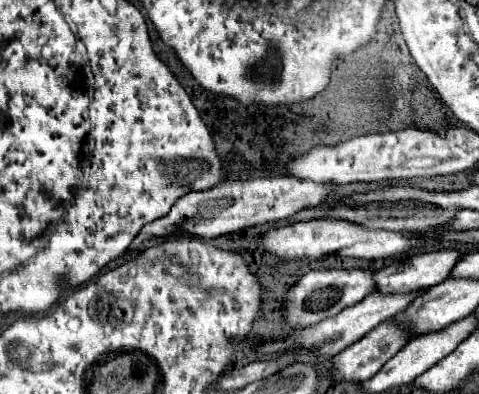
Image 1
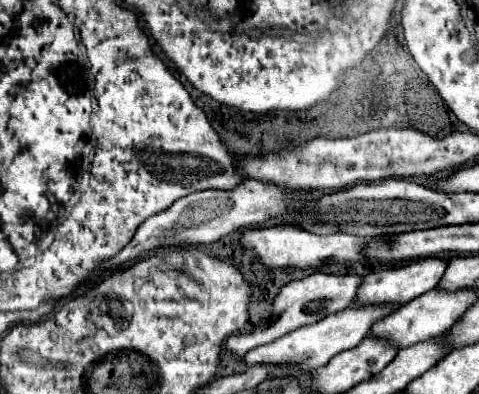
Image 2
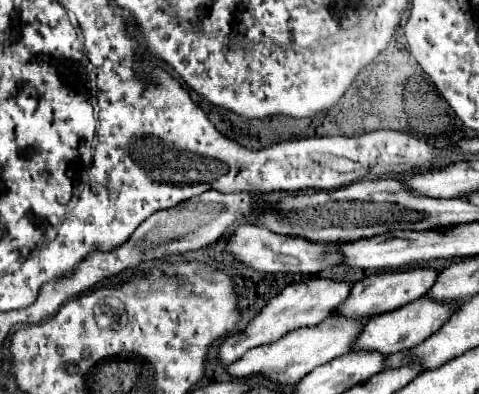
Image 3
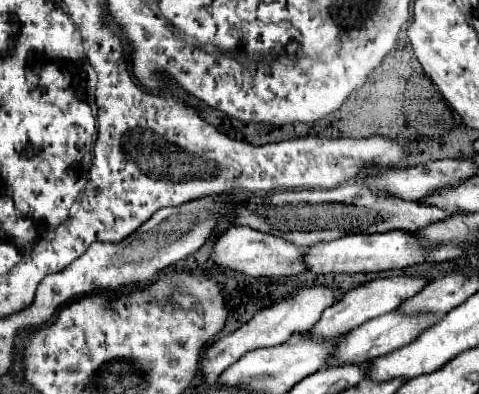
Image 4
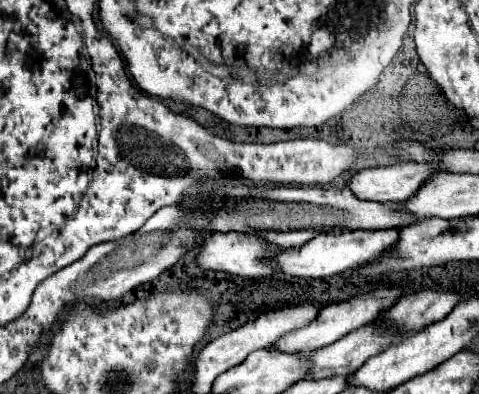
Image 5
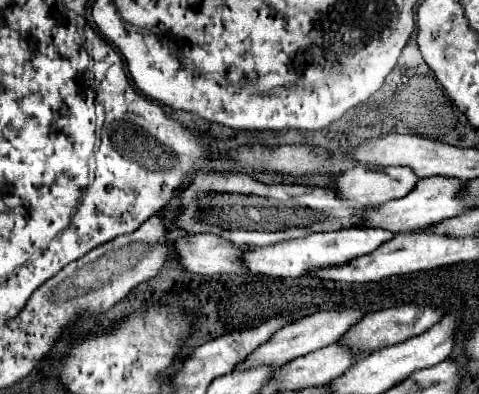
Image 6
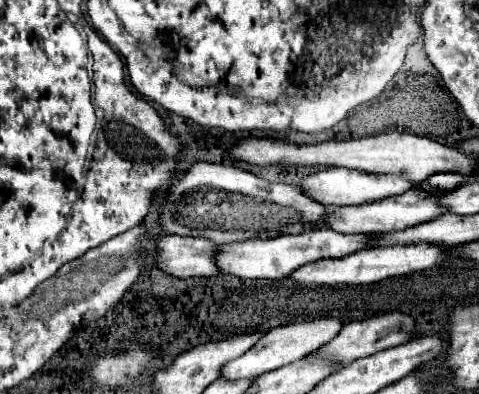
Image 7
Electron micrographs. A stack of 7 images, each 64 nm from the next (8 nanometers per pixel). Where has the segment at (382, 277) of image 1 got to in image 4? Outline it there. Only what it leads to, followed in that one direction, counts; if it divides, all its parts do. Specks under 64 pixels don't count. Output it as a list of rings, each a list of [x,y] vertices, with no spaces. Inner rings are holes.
[[[386,276],[386,278],[374,278],[366,284],[360,284],[356,288],[352,288],[350,292],[344,294],[344,298],[326,308],[320,322],[312,328],[312,332],[316,336],[322,336],[322,338],[336,338],[340,334],[346,334],[350,332],[352,328],[358,328],[360,324],[364,324],[366,320],[370,318],[376,318],[380,314],[388,314],[388,312],[394,312],[400,308],[400,304],[404,304],[408,298],[416,296],[416,292],[420,292],[424,286],[428,284],[428,280],[424,276]]]

